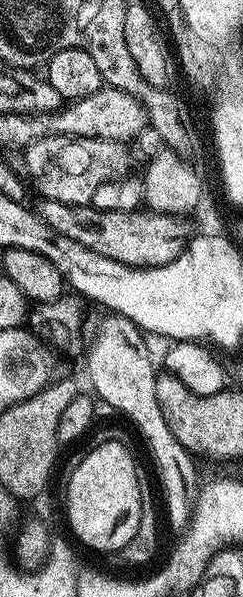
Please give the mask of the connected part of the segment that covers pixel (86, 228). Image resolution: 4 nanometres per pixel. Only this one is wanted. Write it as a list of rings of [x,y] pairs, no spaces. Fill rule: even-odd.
[[[43,199],[40,204],[37,207],[39,218],[58,235],[69,237],[93,253],[101,253],[105,258],[127,267],[163,267],[181,254],[188,238],[186,229],[179,224],[182,222],[176,216],[161,215],[150,209],[101,211],[92,205],[74,207],[52,199]]]

